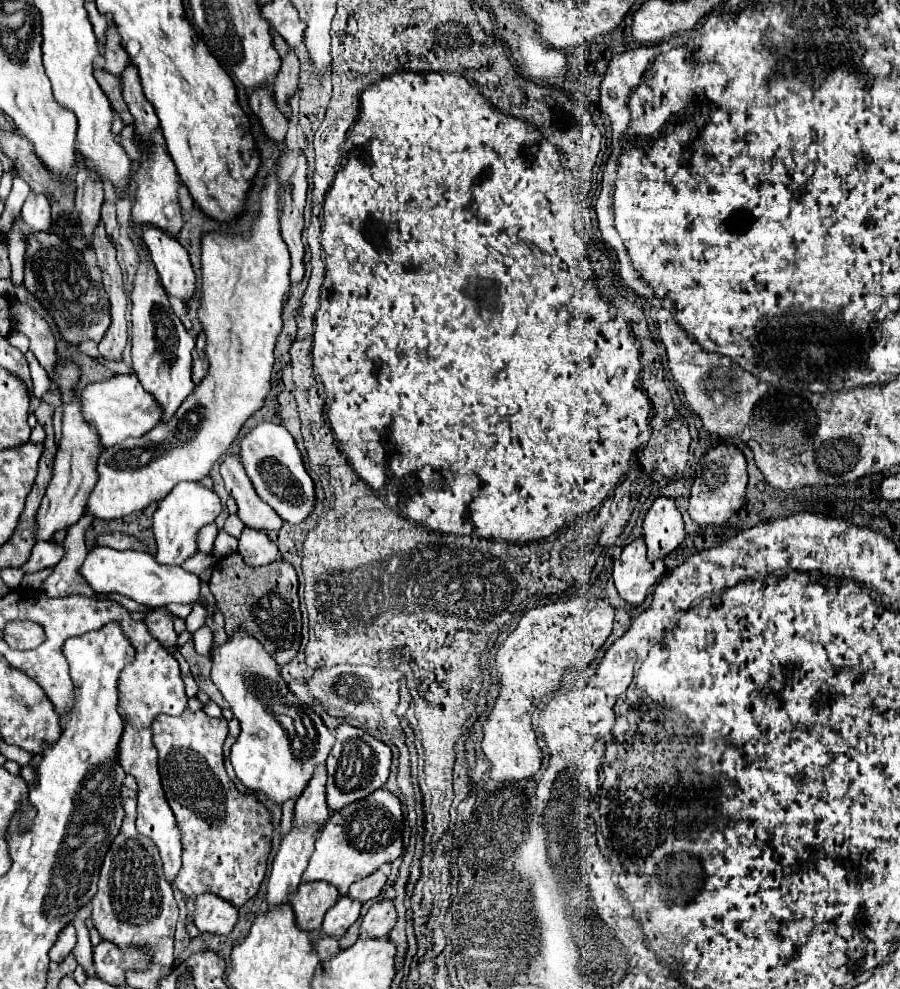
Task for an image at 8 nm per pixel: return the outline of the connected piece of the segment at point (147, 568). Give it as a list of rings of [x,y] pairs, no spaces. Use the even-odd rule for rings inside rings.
[[[94,546],[82,568],[80,568],[80,578],[90,584],[94,592],[106,594],[106,592],[118,592],[126,598],[132,598],[140,604],[146,606],[166,606],[168,602],[182,602],[182,604],[198,604],[200,602],[200,578],[182,570],[180,566],[162,566],[156,562],[152,554],[146,552],[132,552],[132,550],[112,550],[104,546]]]

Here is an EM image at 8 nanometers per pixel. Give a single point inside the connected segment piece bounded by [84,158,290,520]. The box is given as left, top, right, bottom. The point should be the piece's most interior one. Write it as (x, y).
(244, 278)

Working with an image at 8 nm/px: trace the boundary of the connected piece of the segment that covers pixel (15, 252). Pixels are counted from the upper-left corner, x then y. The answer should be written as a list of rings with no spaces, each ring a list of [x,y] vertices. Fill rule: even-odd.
[[[14,225],[8,232],[8,253],[12,267],[11,279],[14,285],[19,285],[24,277],[24,254],[26,243],[18,225]]]

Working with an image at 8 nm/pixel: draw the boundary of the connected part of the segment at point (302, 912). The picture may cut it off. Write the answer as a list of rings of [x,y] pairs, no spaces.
[[[324,882],[300,884],[298,892],[290,898],[290,906],[296,914],[298,928],[306,932],[318,930],[322,926],[326,910],[336,904],[338,896],[340,894],[332,884],[324,884]]]

